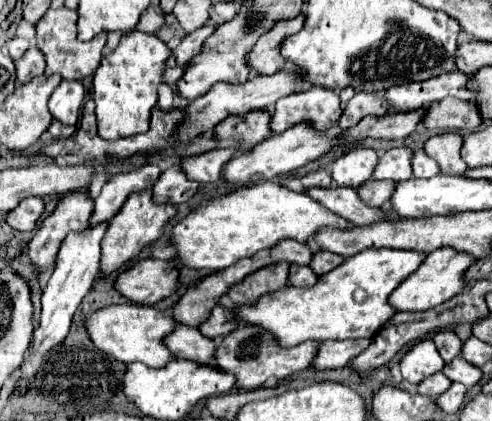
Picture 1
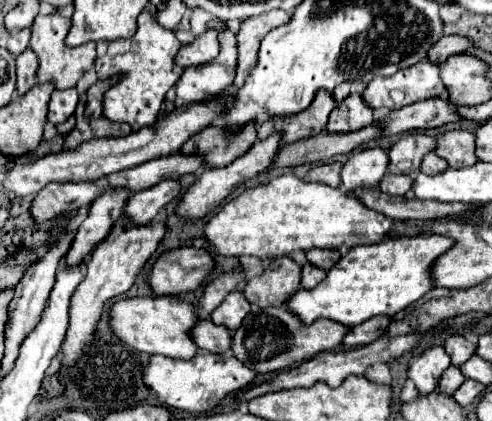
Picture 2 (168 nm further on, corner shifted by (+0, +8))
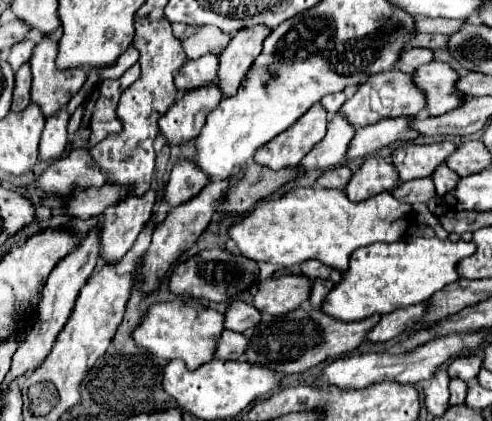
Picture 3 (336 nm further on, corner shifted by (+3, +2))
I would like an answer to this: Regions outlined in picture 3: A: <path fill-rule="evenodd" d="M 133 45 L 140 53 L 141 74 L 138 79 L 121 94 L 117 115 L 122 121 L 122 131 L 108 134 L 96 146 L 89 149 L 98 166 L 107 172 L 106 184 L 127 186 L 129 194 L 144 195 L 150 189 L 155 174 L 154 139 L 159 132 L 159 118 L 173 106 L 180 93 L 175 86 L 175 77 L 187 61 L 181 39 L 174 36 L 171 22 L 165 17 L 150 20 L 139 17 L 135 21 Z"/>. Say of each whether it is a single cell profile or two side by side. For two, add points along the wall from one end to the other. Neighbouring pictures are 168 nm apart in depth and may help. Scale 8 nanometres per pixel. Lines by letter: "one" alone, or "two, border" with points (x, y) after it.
A: one

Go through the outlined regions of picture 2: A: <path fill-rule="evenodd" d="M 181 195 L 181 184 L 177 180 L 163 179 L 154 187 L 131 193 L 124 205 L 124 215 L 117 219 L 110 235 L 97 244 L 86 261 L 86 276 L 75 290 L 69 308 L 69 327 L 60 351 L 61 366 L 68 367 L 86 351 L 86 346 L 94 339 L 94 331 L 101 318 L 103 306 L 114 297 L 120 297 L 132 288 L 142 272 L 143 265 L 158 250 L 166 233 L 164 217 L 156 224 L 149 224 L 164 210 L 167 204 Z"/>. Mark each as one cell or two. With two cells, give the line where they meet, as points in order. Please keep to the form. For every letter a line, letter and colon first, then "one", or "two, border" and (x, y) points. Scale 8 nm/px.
A: two, border (123, 215), (133, 223), (148, 223)

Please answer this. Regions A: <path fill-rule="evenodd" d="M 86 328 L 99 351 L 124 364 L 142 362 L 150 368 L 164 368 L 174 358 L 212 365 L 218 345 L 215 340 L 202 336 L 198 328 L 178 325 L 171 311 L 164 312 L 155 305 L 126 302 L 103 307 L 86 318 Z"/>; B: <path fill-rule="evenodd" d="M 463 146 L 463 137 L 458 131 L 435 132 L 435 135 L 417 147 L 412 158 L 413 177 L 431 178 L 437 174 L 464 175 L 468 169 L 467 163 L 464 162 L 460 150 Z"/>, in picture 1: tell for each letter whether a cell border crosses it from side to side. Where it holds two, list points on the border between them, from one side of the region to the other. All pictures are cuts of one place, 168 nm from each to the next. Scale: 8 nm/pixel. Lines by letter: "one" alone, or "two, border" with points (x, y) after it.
A: two, border (177, 324), (163, 341), (174, 357)
B: two, border (422, 146), (423, 150), (436, 161), (440, 172)

